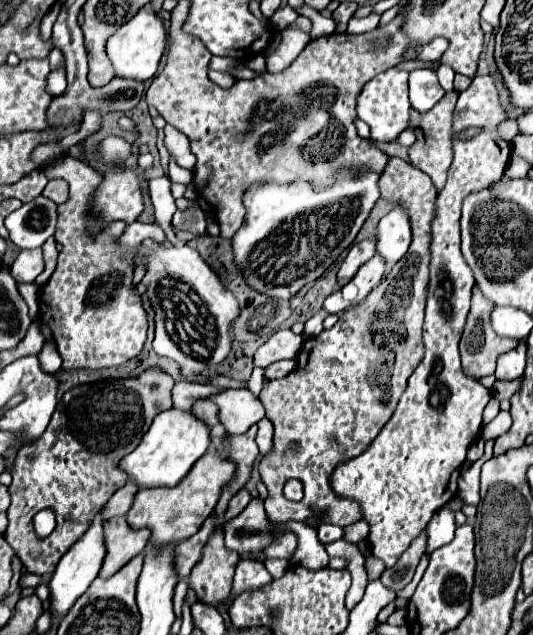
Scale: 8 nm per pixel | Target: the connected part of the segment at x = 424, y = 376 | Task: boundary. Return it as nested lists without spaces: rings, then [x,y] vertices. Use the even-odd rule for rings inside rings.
[[[475,77],[471,87],[459,95],[457,107],[453,111],[453,131],[459,133],[461,129],[469,125],[483,125],[485,131],[475,135],[473,139],[459,141],[457,135],[453,139],[453,163],[449,167],[447,183],[443,191],[437,195],[435,203],[435,219],[431,221],[431,275],[429,275],[429,295],[427,295],[427,311],[425,311],[425,325],[423,325],[423,343],[425,343],[425,357],[409,377],[407,389],[399,399],[399,405],[389,419],[389,423],[381,429],[381,433],[375,437],[375,441],[357,457],[343,461],[335,467],[335,471],[329,477],[329,483],[333,491],[343,497],[357,501],[363,513],[363,519],[369,523],[371,531],[367,537],[367,543],[371,545],[371,553],[385,563],[385,567],[393,567],[399,557],[405,553],[409,543],[423,531],[423,527],[431,521],[433,513],[441,509],[447,501],[451,501],[457,495],[457,479],[459,479],[459,467],[465,461],[469,445],[479,437],[481,431],[481,417],[487,401],[491,399],[491,391],[485,389],[479,381],[465,377],[459,361],[459,339],[463,335],[463,323],[467,321],[467,311],[471,303],[471,289],[475,285],[473,273],[467,267],[463,255],[461,255],[461,237],[459,237],[459,219],[461,219],[461,205],[463,199],[475,191],[481,191],[483,187],[491,187],[491,183],[497,183],[511,157],[509,143],[501,141],[501,137],[495,131],[495,125],[503,121],[505,107],[499,103],[499,93],[493,85],[493,79],[487,77]]]

